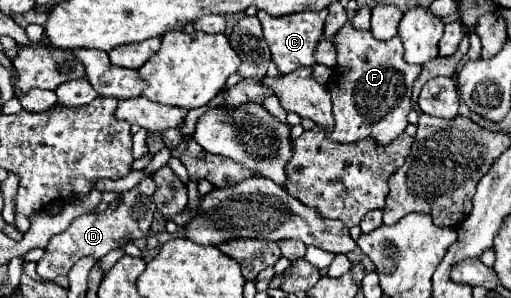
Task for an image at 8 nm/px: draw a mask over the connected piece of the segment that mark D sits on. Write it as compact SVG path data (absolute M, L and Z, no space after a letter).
M145 177L135 189L123 193L119 203L111 203L105 213L87 213L87 215L77 217L63 233L51 237L51 241L45 249L45 255L37 261L37 273L43 279L53 281L59 275L67 275L69 269L81 257L101 259L111 249L119 249L129 241L145 237L149 227L151 227L153 213L155 213L155 203L153 203L153 197L151 197L153 191L155 191L155 183L149 177Z

